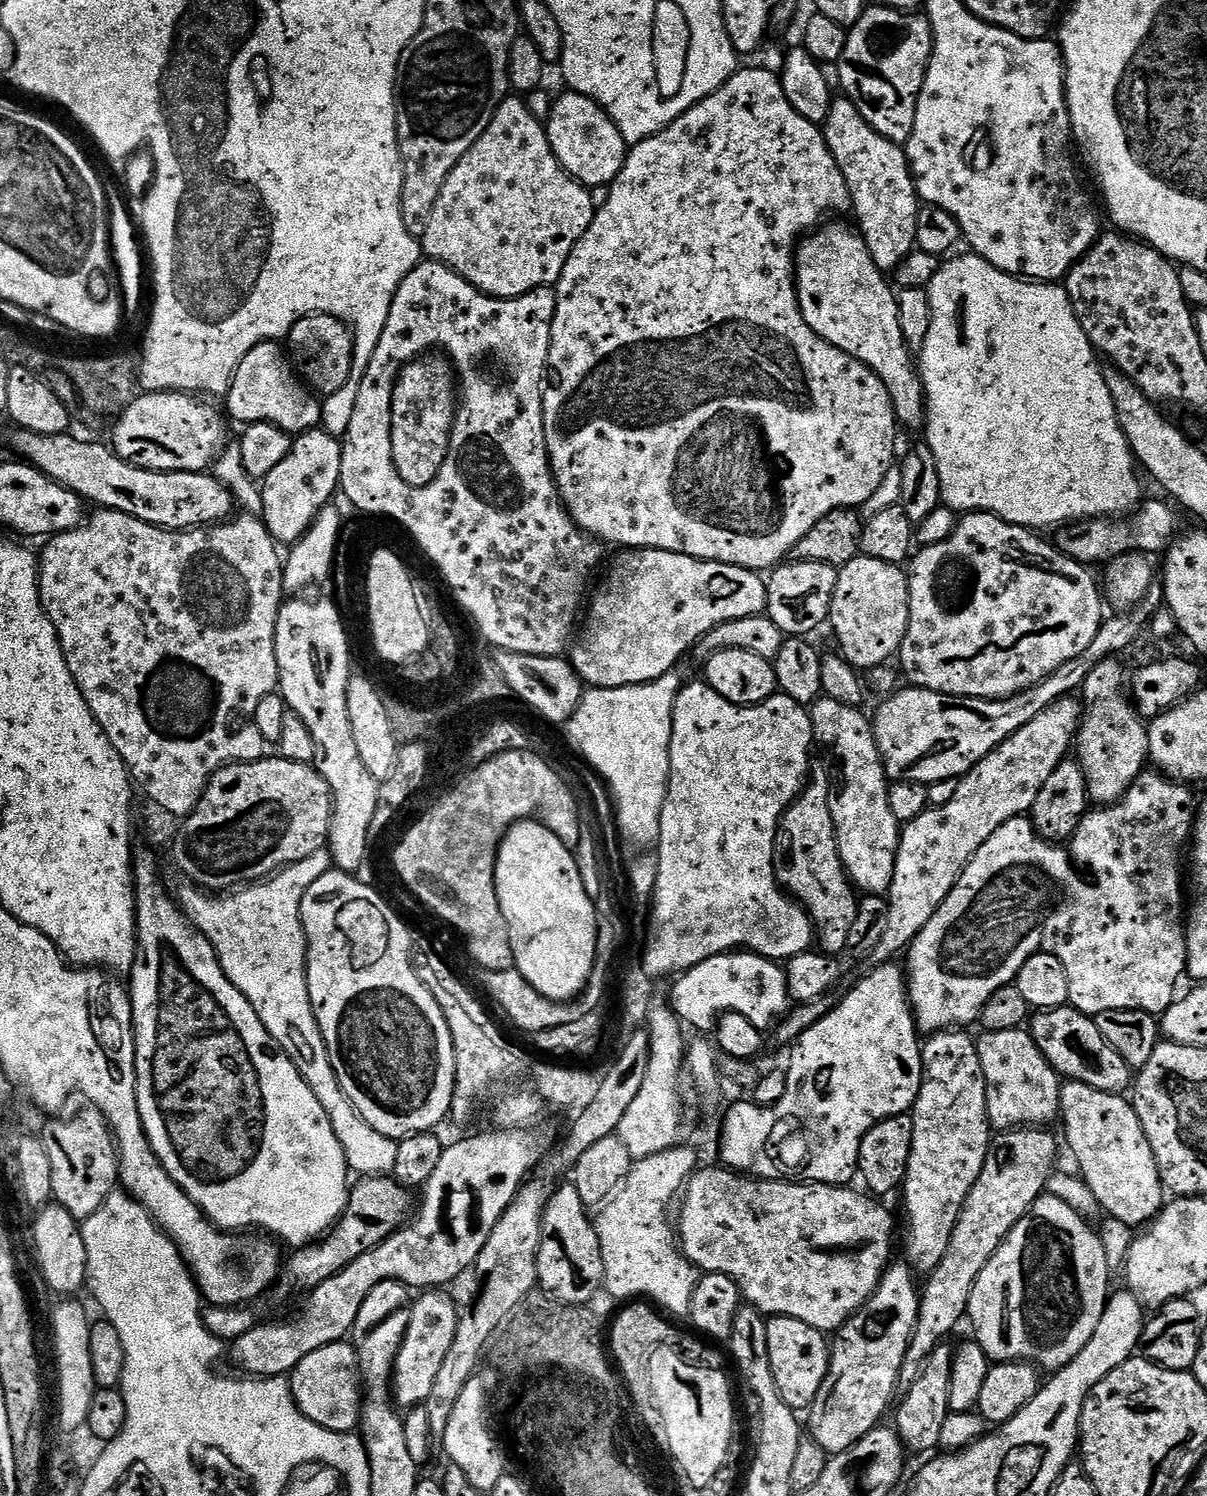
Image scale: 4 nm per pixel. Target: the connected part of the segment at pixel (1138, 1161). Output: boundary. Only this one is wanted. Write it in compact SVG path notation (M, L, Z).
M1070 1080L1060 1086L1059 1119L1064 1120L1064 1136L1068 1139L1068 1148L1072 1151L1077 1166L1080 1167L1079 1175L1086 1186L1090 1186L1094 1198L1098 1198L1101 1209L1105 1213L1109 1212L1118 1223L1129 1224L1132 1228L1139 1229L1151 1224L1166 1203L1166 1189L1160 1181L1160 1171L1142 1130L1142 1122L1138 1122L1138 1114L1131 1103L1123 1095L1094 1090L1082 1082Z

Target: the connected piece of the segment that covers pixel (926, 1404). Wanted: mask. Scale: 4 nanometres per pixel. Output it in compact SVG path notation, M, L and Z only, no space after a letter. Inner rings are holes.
M947 1343L939 1344L930 1354L918 1382L908 1388L904 1401L895 1407L896 1424L894 1431L900 1437L909 1453L928 1452L940 1448L942 1426L946 1426L946 1418L950 1415L950 1370L952 1369L953 1349ZM931 1448L934 1448L931 1450Z

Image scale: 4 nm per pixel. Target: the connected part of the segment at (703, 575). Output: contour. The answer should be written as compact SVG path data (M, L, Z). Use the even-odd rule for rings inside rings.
M657 548L624 550L619 554L621 556L613 562L608 572L608 581L597 592L595 589L591 593L582 627L570 648L574 670L588 688L648 684L673 671L676 663L687 654L688 648L695 649L700 639L710 630L722 626L722 622L765 615L768 586L759 571L733 564L719 564L713 560L699 560Z

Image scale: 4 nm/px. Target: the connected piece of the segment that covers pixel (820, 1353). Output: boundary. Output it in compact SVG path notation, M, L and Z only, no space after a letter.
M773 1316L766 1326L766 1343L770 1345L770 1370L774 1374L774 1386L778 1386L782 1402L794 1410L811 1409L828 1373L828 1363L832 1357L829 1337L814 1330L814 1326L806 1326L806 1322L798 1322L798 1318Z

